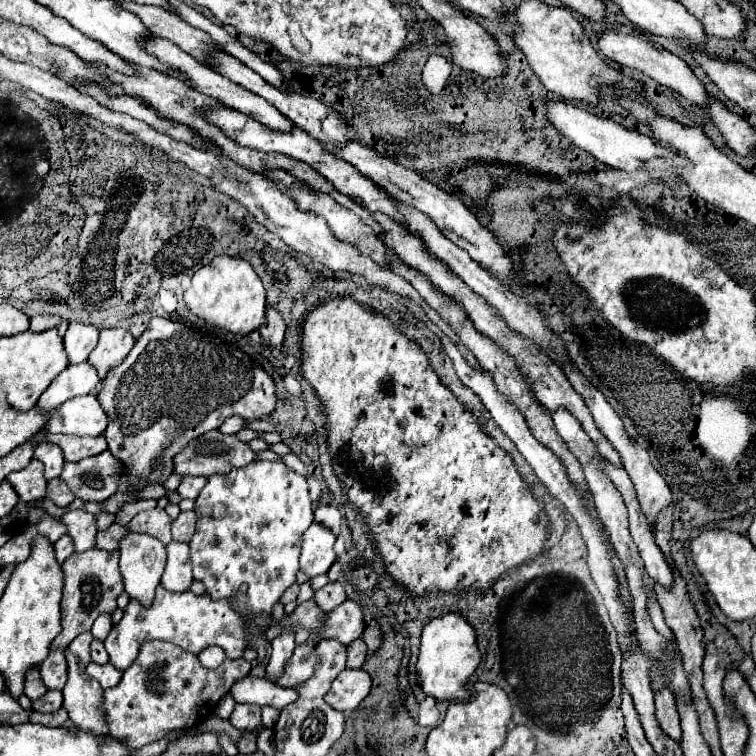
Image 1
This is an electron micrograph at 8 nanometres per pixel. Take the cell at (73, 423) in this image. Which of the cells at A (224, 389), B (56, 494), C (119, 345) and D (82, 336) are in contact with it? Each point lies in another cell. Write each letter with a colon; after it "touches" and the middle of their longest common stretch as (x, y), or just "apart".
A: touches (105, 414)
B: apart
C: apart
D: apart

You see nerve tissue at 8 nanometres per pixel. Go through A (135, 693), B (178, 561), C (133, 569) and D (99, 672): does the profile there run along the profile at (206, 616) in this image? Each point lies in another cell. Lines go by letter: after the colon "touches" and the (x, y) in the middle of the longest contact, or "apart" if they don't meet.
A: touches (160, 640)
B: touches (172, 591)
C: touches (152, 600)
D: touches (115, 666)

